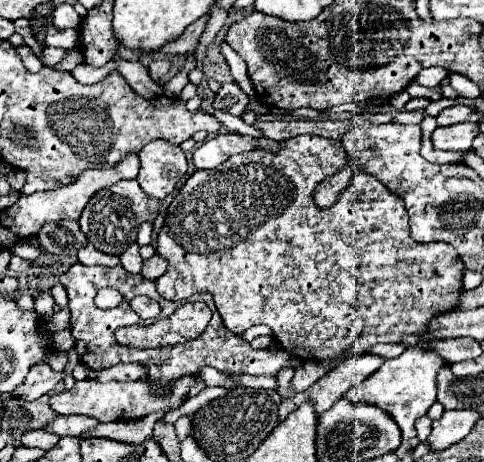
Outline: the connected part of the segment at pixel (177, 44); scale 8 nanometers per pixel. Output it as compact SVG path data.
M210 16L198 18L194 24L190 24L190 26L184 30L184 34L182 34L178 40L168 42L168 44L166 44L160 52L156 52L156 54L158 54L158 56L162 56L162 54L172 56L172 54L190 54L190 52L196 52L196 48L198 48L198 44L200 44L200 38L202 38L202 32L204 32L204 28L206 28L206 24L208 24L208 18L210 18Z

